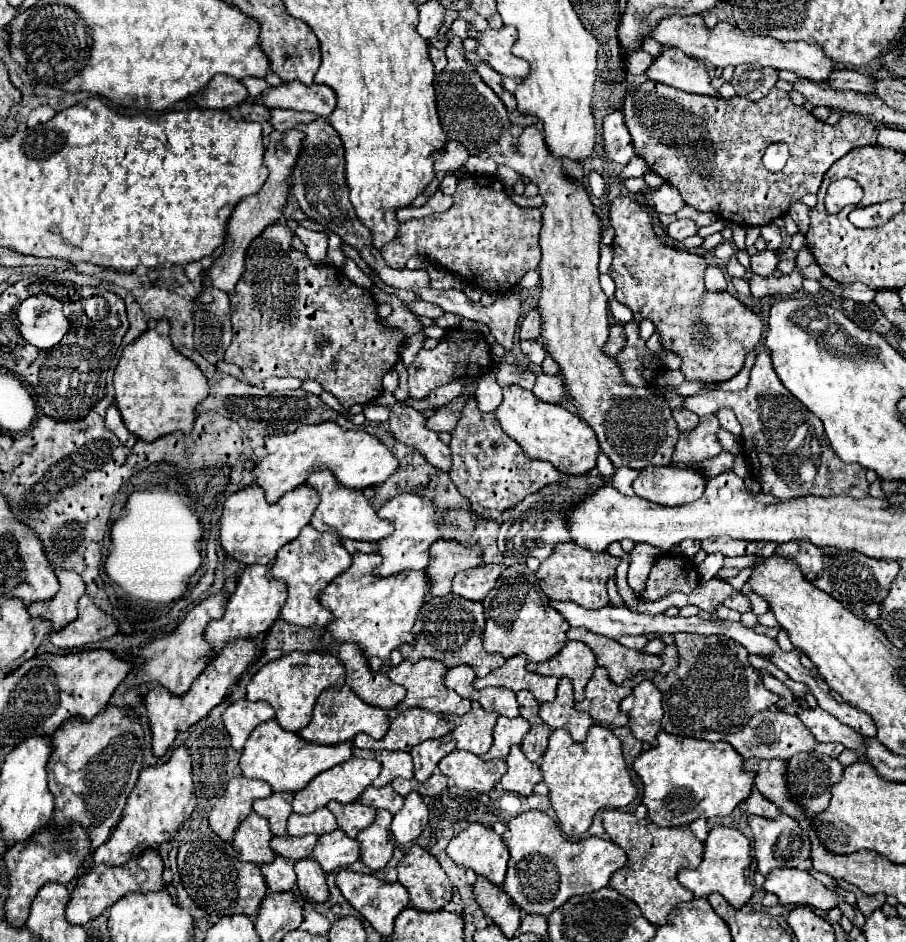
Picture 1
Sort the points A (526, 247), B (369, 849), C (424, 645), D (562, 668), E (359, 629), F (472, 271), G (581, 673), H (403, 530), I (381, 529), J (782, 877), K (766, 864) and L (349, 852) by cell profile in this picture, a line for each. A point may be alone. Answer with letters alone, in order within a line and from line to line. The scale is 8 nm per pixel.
A F
B
C
D G
E
H
I
J
K
L

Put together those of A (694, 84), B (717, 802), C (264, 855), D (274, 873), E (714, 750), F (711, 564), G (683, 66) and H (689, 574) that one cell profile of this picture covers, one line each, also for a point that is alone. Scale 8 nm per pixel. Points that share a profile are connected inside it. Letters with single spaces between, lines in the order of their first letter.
A G
B E
C
D
F
H

